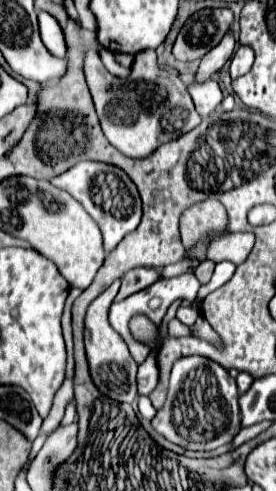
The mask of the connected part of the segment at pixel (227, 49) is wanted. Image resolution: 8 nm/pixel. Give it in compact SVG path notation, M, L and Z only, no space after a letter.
M228 32L218 46L214 46L200 62L200 68L198 68L198 74L196 74L196 82L204 82L208 80L212 74L216 74L234 54L234 46L236 46L236 40L234 40L234 34Z

